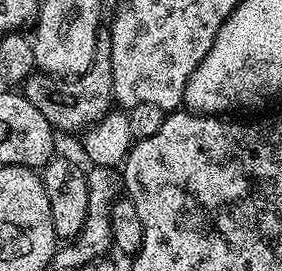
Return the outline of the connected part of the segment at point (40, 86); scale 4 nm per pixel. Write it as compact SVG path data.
M100 37L97 54L98 57L93 65L76 78L56 78L49 74L35 72L22 83L21 93L45 116L45 119L49 120L55 132L64 130L67 134L78 135L80 132L86 132L90 126L96 126L106 114L112 113L113 68L110 37Z

